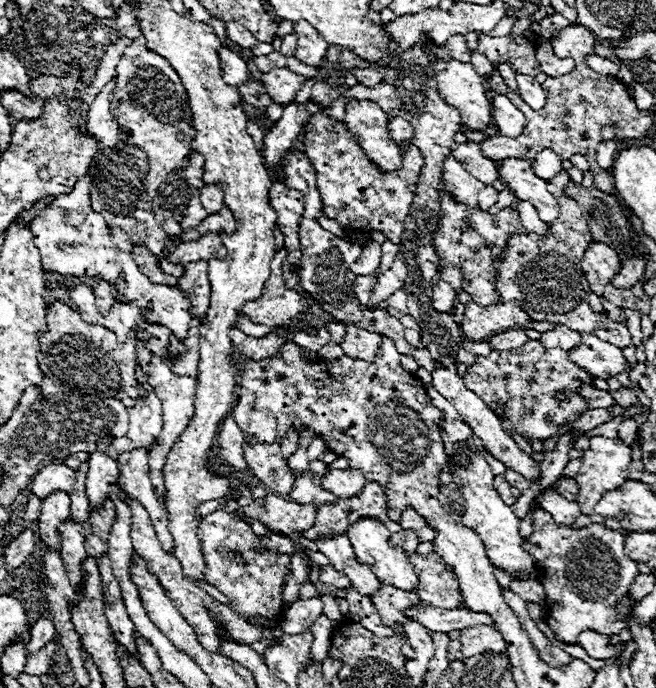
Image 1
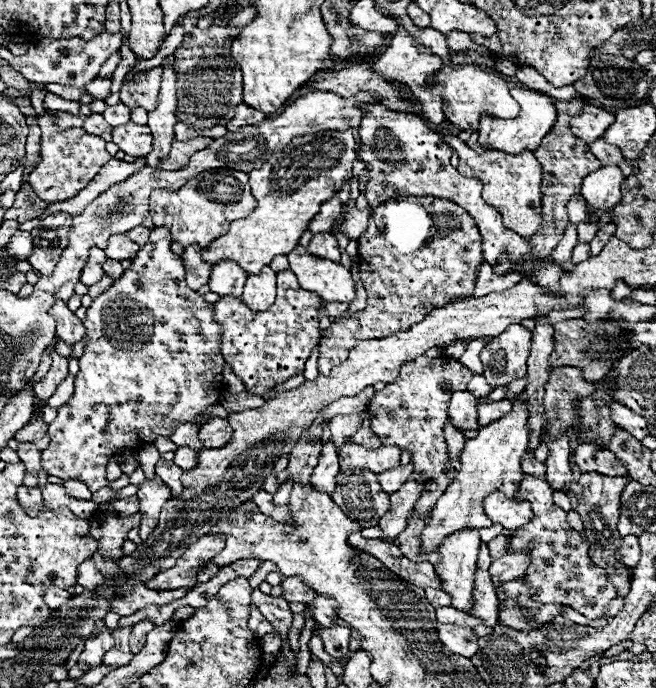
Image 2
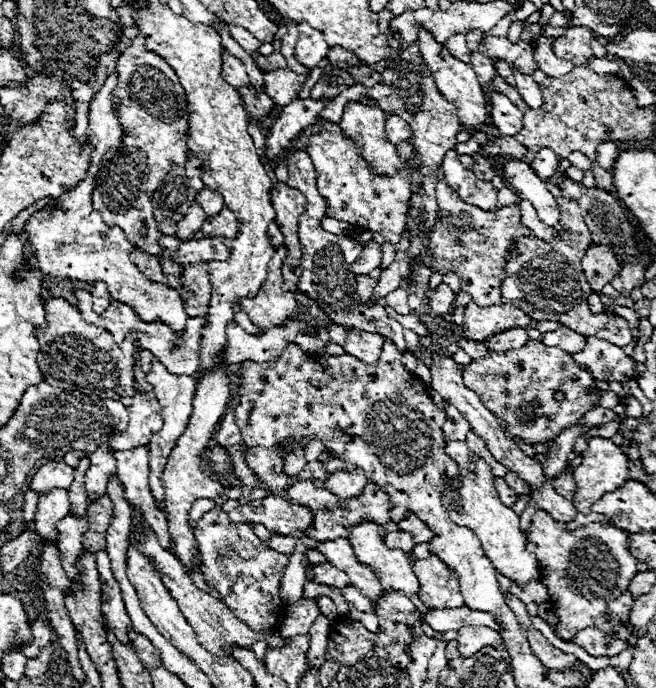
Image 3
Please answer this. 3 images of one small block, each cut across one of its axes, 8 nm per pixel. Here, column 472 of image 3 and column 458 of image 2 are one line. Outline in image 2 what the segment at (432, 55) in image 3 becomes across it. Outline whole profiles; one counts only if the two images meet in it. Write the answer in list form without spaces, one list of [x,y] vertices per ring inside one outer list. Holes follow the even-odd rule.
[[[470,64],[470,66],[462,66],[460,70],[444,66],[430,80],[430,84],[438,84],[438,82],[444,86],[444,104],[446,104],[444,112],[454,126],[460,126],[460,130],[478,132],[480,120],[484,116],[502,118],[502,120],[518,116],[518,102],[510,96],[508,84],[496,74],[488,74],[478,66]]]

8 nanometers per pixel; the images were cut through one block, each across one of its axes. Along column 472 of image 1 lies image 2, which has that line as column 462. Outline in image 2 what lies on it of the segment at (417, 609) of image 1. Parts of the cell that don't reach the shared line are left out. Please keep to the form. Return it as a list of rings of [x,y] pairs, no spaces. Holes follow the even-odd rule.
[[[452,606],[438,608],[438,610],[436,610],[436,620],[438,620],[440,624],[460,624],[460,626],[470,626],[470,628],[484,624],[484,620],[474,618],[474,616],[466,614],[466,612],[460,612],[460,610],[452,608]]]

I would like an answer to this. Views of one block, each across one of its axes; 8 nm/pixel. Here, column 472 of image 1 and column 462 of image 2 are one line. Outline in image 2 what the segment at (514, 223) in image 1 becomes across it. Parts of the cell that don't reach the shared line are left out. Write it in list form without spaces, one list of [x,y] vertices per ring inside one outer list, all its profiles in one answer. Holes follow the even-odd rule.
[[[410,196],[402,202],[402,218],[388,218],[388,202],[386,218],[384,204],[372,210],[368,228],[358,238],[358,254],[358,268],[368,300],[362,312],[334,318],[320,334],[320,374],[330,374],[334,366],[342,364],[356,342],[390,336],[392,332],[418,324],[432,308],[436,308],[436,304],[450,304],[470,298],[476,288],[478,266],[484,258],[480,230],[472,216],[468,216],[458,204],[440,198]],[[412,204],[418,204],[428,214],[428,220],[414,224],[416,208]]]

